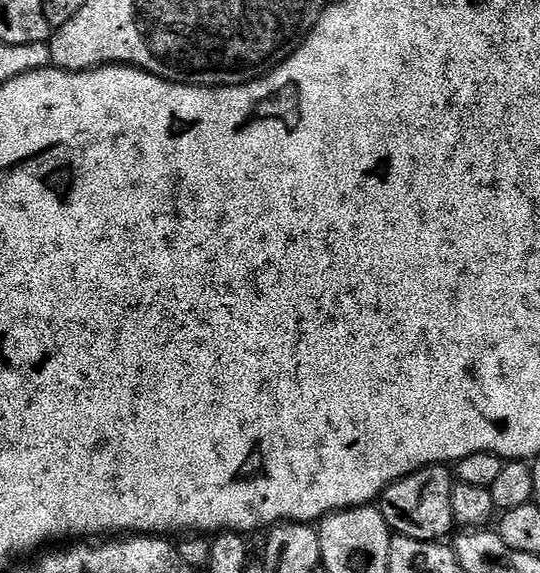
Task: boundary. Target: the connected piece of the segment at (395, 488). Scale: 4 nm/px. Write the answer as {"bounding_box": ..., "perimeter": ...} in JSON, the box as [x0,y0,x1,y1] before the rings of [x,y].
{"bounding_box":[377,465,456,542],"perimeter":[[[446,465],[422,466],[409,476],[397,480],[383,489],[377,509],[383,513],[392,531],[400,538],[412,538],[422,542],[439,542],[447,533],[456,529],[453,516],[453,474]]]}

